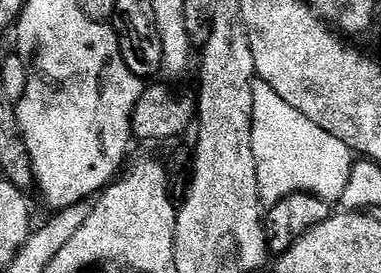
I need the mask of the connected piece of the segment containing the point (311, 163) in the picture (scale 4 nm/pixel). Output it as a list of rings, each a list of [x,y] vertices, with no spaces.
[[[257,85],[254,98],[253,150],[263,205],[271,208],[294,194],[310,194],[329,204],[341,201],[354,165],[351,149],[289,106],[271,87]]]

